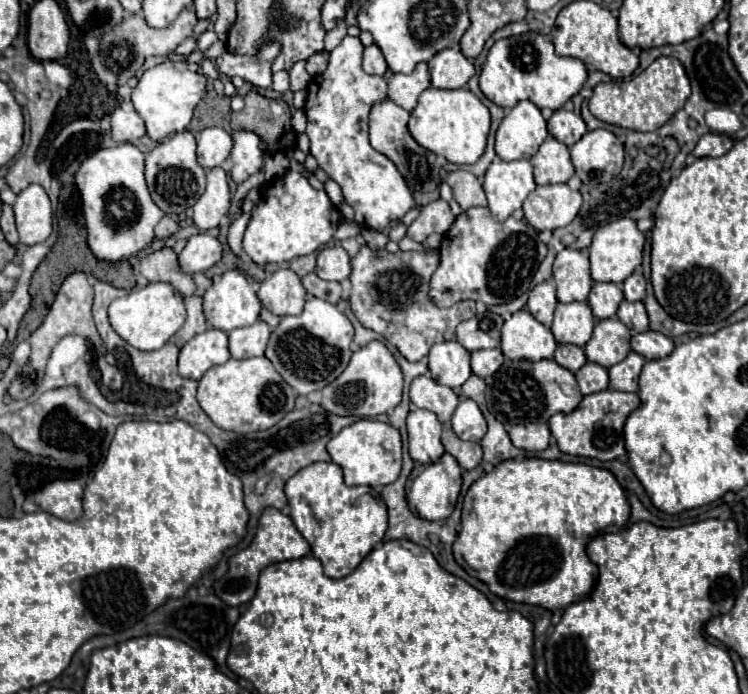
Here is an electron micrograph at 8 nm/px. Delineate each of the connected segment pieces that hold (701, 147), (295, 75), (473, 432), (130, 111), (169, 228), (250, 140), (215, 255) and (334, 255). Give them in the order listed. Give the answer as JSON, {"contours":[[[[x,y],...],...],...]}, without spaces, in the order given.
{"contours":[[[[706,133],[700,137],[692,155],[696,157],[720,157],[732,149],[732,139],[720,133]]],[[[298,61],[292,69],[290,69],[290,89],[292,91],[300,91],[306,89],[310,81],[310,75],[304,69],[304,61]]],[[[462,399],[452,415],[452,429],[464,441],[480,441],[486,435],[486,419],[472,399]]],[[[132,89],[128,101],[122,99],[120,106],[110,115],[110,133],[116,143],[136,143],[140,137],[146,135],[146,127],[142,117],[136,113],[131,100]]],[[[164,217],[158,225],[156,225],[156,239],[166,239],[174,233],[180,231],[180,225],[176,221],[172,221],[170,217]]],[[[252,131],[234,133],[234,149],[232,149],[232,171],[230,177],[236,183],[246,181],[250,175],[264,167],[264,155],[260,149],[260,139]]],[[[198,233],[192,235],[178,255],[180,269],[184,273],[198,273],[198,271],[208,271],[214,263],[218,263],[222,257],[222,245],[214,235]]],[[[324,247],[318,253],[316,275],[326,281],[346,281],[350,277],[350,257],[342,247]]]]}

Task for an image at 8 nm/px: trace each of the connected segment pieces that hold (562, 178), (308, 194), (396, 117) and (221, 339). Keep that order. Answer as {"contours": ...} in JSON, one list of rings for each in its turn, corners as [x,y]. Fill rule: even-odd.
{"contours":[[[[552,135],[546,137],[546,141],[540,145],[538,153],[530,161],[534,165],[536,185],[566,183],[574,175],[568,147],[556,141]]],[[[300,167],[288,169],[282,177],[262,187],[262,199],[254,203],[252,217],[244,233],[242,247],[246,255],[262,263],[284,263],[322,249],[342,221],[340,211],[330,203],[326,191],[316,191]]],[[[390,99],[382,101],[380,105],[374,105],[370,111],[370,143],[378,153],[382,153],[390,161],[394,161],[394,165],[402,173],[402,177],[412,193],[416,193],[416,191],[432,193],[440,187],[444,171],[442,171],[442,165],[438,163],[438,157],[414,141],[414,137],[410,135],[410,131],[406,127],[408,119],[410,119],[410,113],[404,111],[402,107],[398,107]]],[[[206,326],[204,333],[188,337],[186,345],[180,347],[178,373],[184,379],[198,381],[210,367],[222,365],[228,359],[230,359],[230,351],[228,351],[226,333],[220,329],[207,329]]]]}

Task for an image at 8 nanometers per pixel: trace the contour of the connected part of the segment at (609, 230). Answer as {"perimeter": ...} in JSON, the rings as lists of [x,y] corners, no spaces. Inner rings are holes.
{"perimeter":[[[624,217],[618,221],[612,221],[598,229],[598,233],[592,239],[590,245],[590,265],[592,265],[592,279],[594,281],[610,281],[610,283],[622,283],[630,273],[642,263],[642,249],[644,249],[644,233],[636,227],[636,221]]]}

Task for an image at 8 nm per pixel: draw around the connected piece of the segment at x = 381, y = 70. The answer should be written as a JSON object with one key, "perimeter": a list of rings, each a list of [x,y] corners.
{"perimeter":[[[370,45],[364,49],[364,61],[362,67],[368,75],[384,75],[388,71],[388,65],[384,61],[384,55],[376,45]]]}

